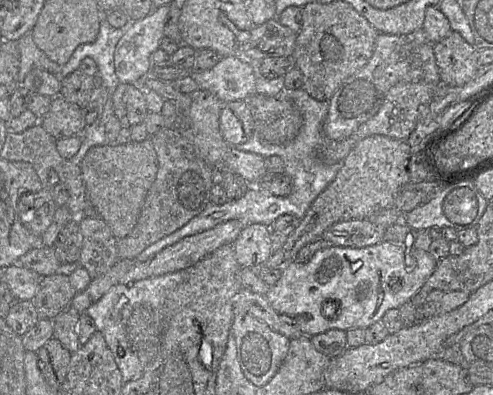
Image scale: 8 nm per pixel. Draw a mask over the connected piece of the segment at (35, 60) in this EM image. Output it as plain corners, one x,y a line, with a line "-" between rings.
32,33
23,35
18,41
20,52
20,67
18,85
20,86
26,75
33,69
44,69
60,77
61,67
41,51
35,44

